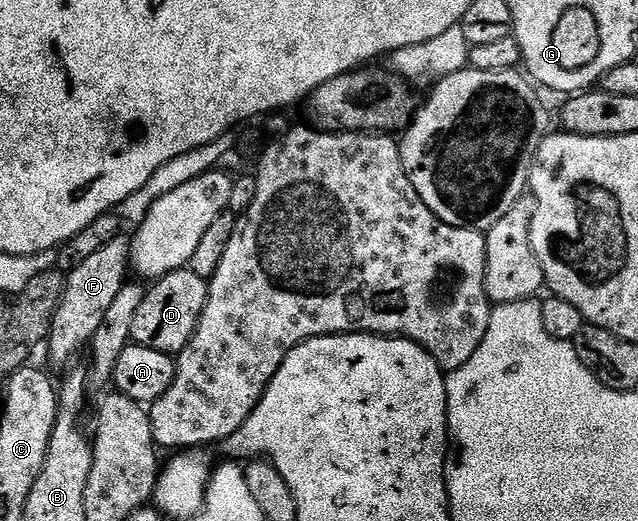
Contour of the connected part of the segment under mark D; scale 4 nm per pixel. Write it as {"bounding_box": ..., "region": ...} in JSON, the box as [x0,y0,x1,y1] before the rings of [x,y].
{"bounding_box":[132,269,208,357],"region":[[[190,269],[171,271],[146,288],[141,309],[133,317],[132,340],[149,349],[175,357],[185,349],[199,324],[201,313],[207,304],[208,280],[197,277]]]}

